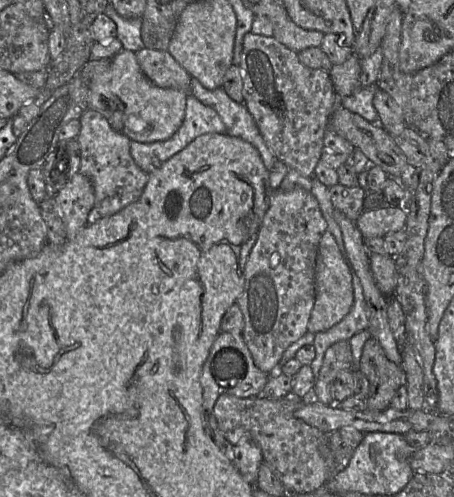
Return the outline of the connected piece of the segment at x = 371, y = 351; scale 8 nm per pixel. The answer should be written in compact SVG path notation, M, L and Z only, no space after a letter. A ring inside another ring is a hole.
M373 337L363 346L359 370L369 381L367 406L370 411L388 408L396 391L406 382L402 366L390 361Z

